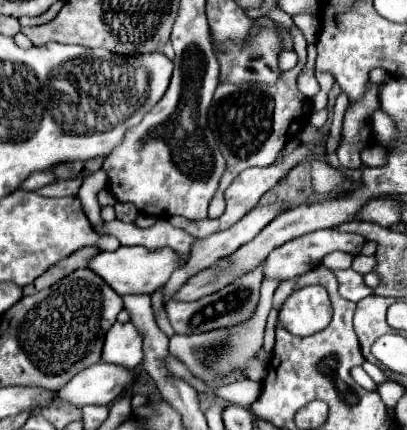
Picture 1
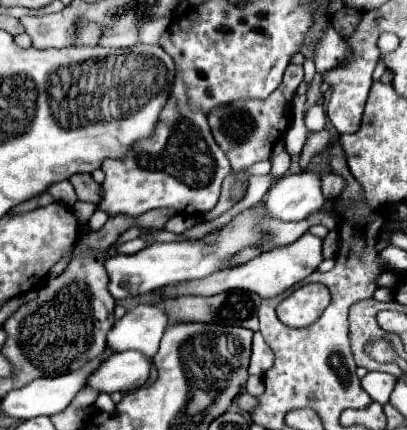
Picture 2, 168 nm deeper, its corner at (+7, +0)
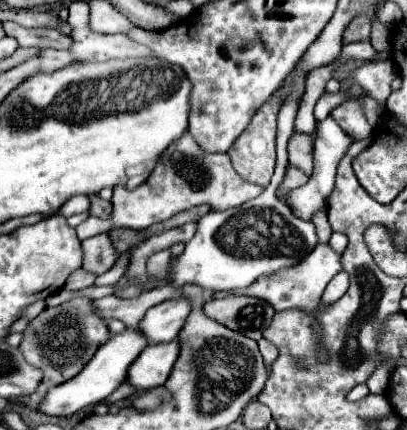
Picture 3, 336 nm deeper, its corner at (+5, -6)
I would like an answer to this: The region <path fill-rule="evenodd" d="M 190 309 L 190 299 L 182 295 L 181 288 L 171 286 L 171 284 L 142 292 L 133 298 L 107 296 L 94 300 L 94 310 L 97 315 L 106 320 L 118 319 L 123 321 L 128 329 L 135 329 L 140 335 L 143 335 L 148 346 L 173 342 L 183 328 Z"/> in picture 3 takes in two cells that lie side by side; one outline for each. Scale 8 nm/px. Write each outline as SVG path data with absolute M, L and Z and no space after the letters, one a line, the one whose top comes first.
M167 284L142 292L133 298L107 296L96 299L94 310L103 319L118 319L123 321L128 329L134 329L150 307L155 307L170 299L177 299L179 296L182 296L182 289Z
M186 296L170 299L155 307L150 307L134 329L144 336L148 346L173 342L183 328L190 309L191 302Z

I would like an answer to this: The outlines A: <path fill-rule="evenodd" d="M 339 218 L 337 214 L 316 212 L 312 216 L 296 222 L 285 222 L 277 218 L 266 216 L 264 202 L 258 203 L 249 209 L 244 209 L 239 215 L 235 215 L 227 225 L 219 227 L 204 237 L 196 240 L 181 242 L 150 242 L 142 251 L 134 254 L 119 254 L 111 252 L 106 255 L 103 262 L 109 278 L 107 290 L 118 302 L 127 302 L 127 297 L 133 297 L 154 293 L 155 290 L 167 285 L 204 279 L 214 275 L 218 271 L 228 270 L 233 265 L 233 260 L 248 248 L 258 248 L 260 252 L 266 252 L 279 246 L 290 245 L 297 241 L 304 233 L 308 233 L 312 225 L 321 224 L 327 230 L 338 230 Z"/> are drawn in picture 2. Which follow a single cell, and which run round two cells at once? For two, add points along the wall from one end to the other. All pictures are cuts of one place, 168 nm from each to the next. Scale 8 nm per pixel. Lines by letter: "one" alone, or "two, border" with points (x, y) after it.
A: one

